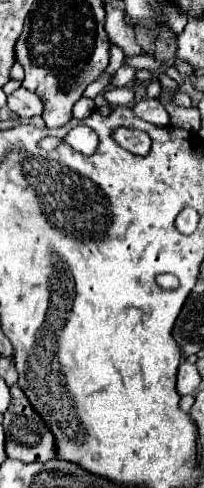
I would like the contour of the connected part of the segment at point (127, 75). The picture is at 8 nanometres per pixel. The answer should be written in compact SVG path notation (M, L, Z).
M121 66L121 68L111 76L109 88L121 88L121 86L127 86L131 80L135 80L137 72L139 72L139 70L133 68L133 66Z

